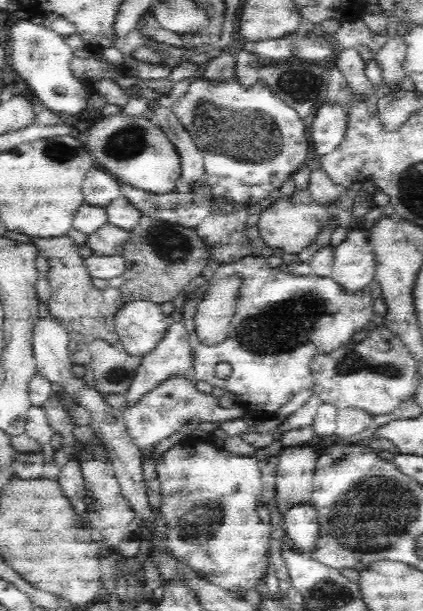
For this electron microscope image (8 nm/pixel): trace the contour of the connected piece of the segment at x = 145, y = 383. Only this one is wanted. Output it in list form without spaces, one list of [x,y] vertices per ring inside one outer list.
[[[183,320],[169,321],[165,336],[158,343],[158,347],[154,351],[150,351],[148,355],[144,355],[141,359],[140,366],[136,371],[136,375],[134,375],[134,379],[132,379],[130,387],[128,387],[128,391],[123,394],[124,400],[126,400],[123,405],[124,410],[133,407],[148,391],[152,391],[154,386],[162,383],[162,381],[166,381],[169,377],[189,377],[190,379],[195,379],[192,350],[190,350],[189,345],[189,333]]]

